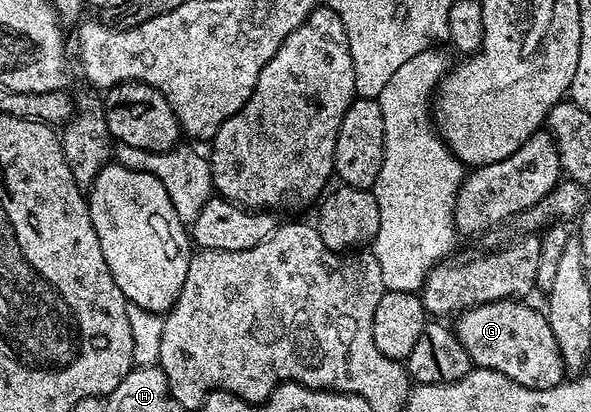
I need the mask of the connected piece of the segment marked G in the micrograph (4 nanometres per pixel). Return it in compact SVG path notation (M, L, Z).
M503 299L465 309L456 317L458 338L477 368L500 371L500 375L508 375L508 379L516 379L516 383L524 383L524 387L556 387L564 380L556 335L552 335L552 327L548 327L545 312L538 310L537 313L526 303L522 299Z

